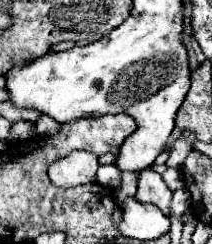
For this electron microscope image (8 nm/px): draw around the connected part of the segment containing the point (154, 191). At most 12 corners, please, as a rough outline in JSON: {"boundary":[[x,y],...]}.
{"boundary":[[141,170],[139,202],[159,206],[169,217],[171,196],[161,174]]}

